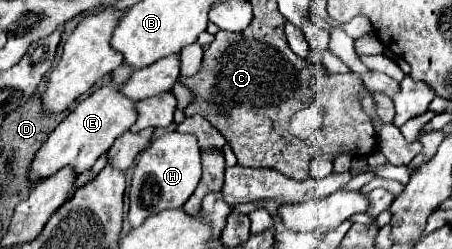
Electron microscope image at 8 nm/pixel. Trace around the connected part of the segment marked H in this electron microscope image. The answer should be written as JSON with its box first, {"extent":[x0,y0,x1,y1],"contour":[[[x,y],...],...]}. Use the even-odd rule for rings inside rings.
{"extent":[129,131,201,227],"contour":[[[167,131],[139,155],[131,191],[129,191],[129,223],[131,227],[139,227],[149,215],[159,213],[167,207],[181,207],[193,195],[197,183],[201,179],[201,149],[197,145],[195,135]]]}

